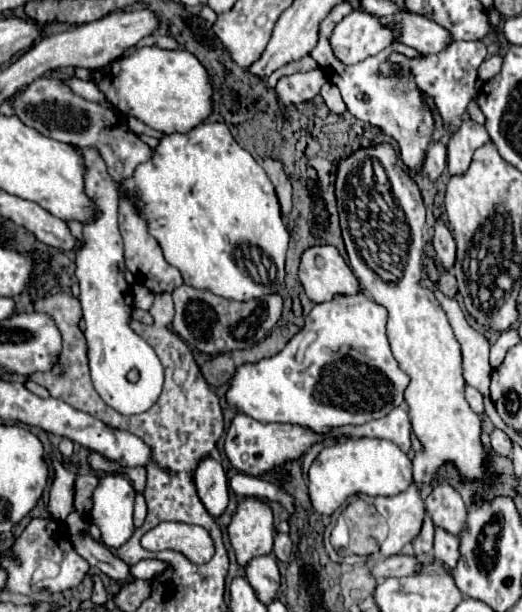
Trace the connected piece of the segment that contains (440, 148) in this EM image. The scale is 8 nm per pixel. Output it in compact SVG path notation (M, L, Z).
M433 142L425 154L423 172L431 180L437 180L445 168L447 168L447 146L443 142Z

